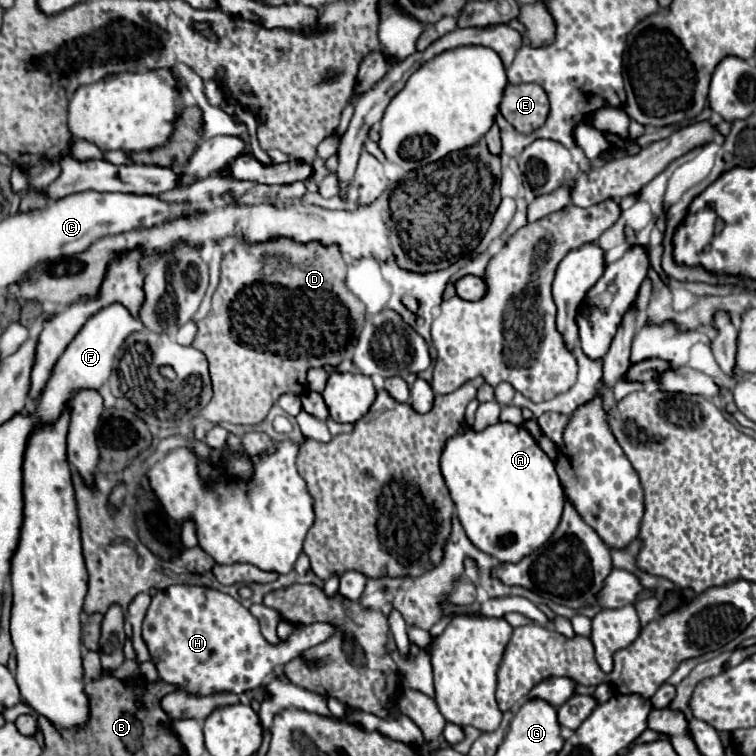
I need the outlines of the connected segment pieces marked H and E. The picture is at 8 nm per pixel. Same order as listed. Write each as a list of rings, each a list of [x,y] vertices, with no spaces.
[[[170,585],[152,597],[142,631],[152,661],[166,683],[186,693],[210,695],[216,691],[244,693],[258,689],[272,671],[326,641],[334,627],[330,623],[298,625],[286,641],[270,645],[262,637],[256,617],[234,597],[196,585]]]
[[[536,83],[508,85],[502,95],[500,113],[520,133],[532,133],[546,123],[550,113],[548,97]]]

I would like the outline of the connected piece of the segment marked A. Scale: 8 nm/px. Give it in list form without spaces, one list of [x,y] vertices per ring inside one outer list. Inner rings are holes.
[[[496,423],[482,431],[468,427],[464,433],[458,433],[446,441],[440,461],[442,477],[450,489],[450,497],[456,507],[456,515],[468,535],[468,539],[486,555],[502,563],[518,563],[522,557],[528,557],[534,549],[542,547],[554,533],[560,523],[564,493],[558,481],[554,463],[540,449],[536,439],[522,425]]]

